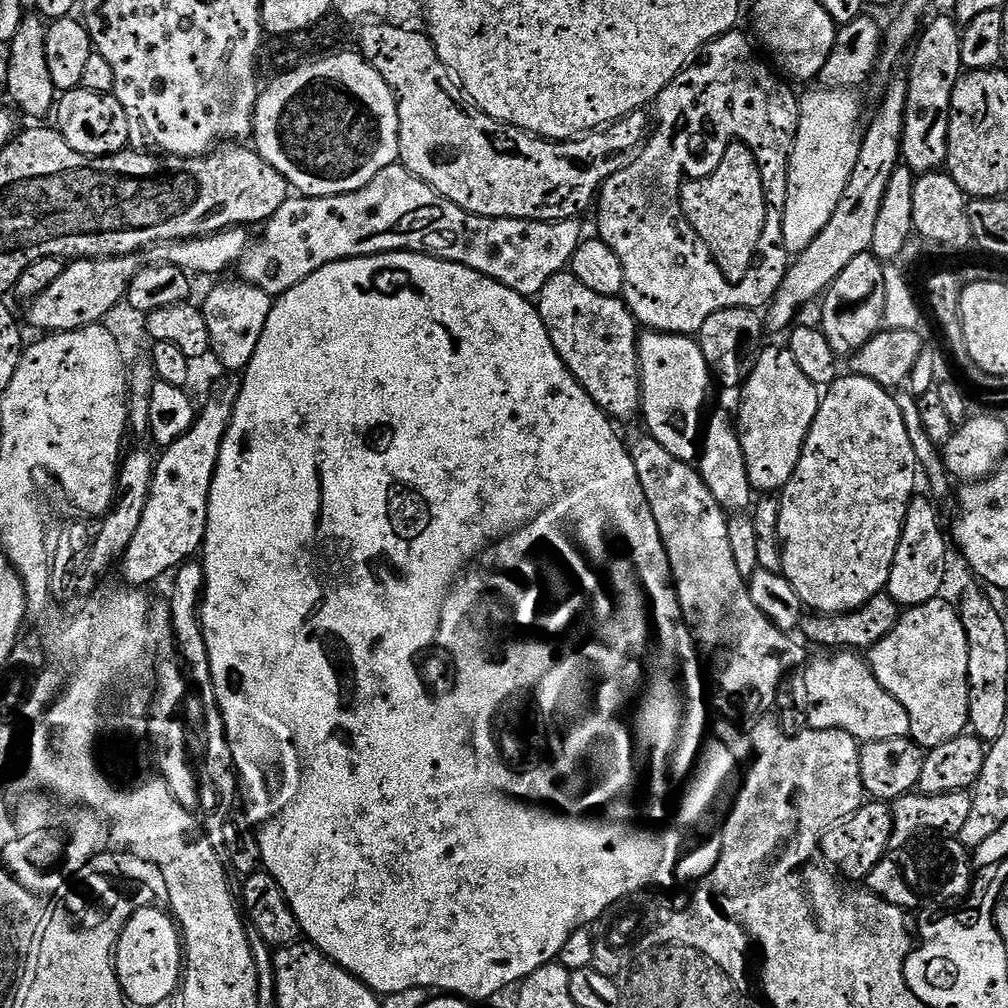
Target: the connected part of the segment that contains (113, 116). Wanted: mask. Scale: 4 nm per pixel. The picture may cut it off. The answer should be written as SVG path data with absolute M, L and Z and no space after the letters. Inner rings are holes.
M83 86L74 88L59 97L54 108L55 114L54 124L61 138L78 154L93 158L115 156L117 152L123 152L129 147L130 121L126 110L116 101L115 95L92 92Z

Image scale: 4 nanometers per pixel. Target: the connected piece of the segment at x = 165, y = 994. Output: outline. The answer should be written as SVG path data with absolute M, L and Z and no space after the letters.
M140 906L140 916L132 915L129 921L131 928L124 928L115 947L120 956L124 990L132 992L132 998L140 1000L140 1004L170 1000L182 978L182 938L178 926L168 924L164 916L156 916L156 912L151 912L147 906Z

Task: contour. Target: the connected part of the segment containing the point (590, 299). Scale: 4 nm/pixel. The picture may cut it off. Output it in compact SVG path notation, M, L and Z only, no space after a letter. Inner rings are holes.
M571 271L558 272L548 280L538 300L538 311L552 335L552 345L564 359L568 371L580 381L591 398L605 415L615 421L628 420L639 413L642 406L642 377L639 364L638 328L594 328L592 320L602 314L602 294L590 290L590 286L582 286L578 277ZM582 328L582 332L580 332ZM588 332L588 360L584 364L576 364L576 342L586 338ZM587 377L588 380L580 380Z

